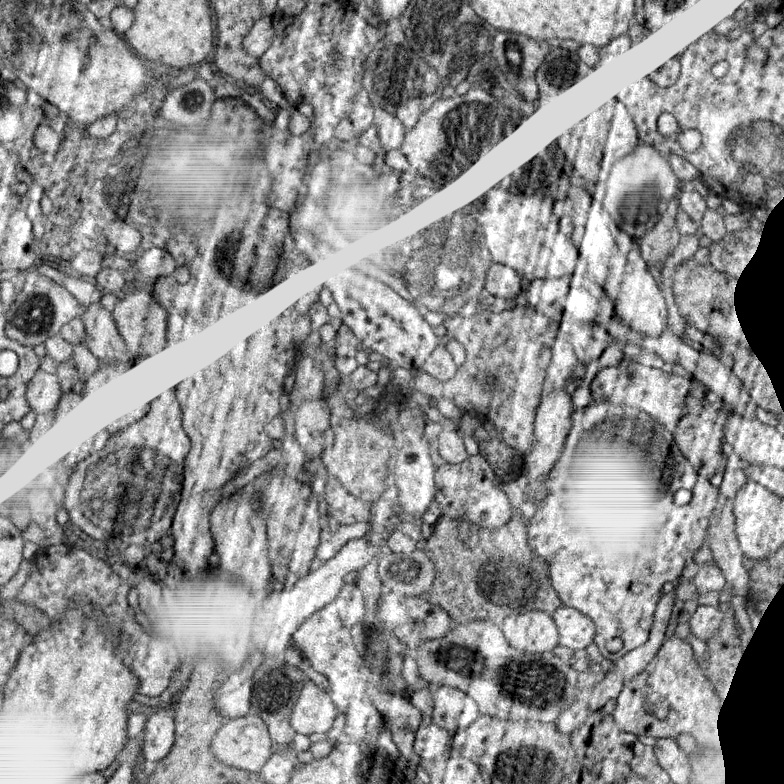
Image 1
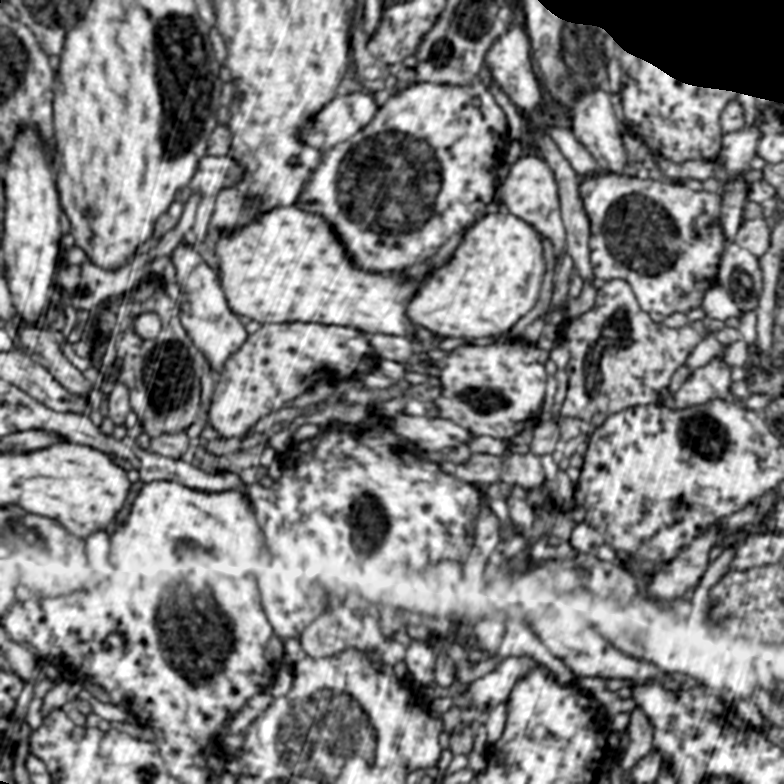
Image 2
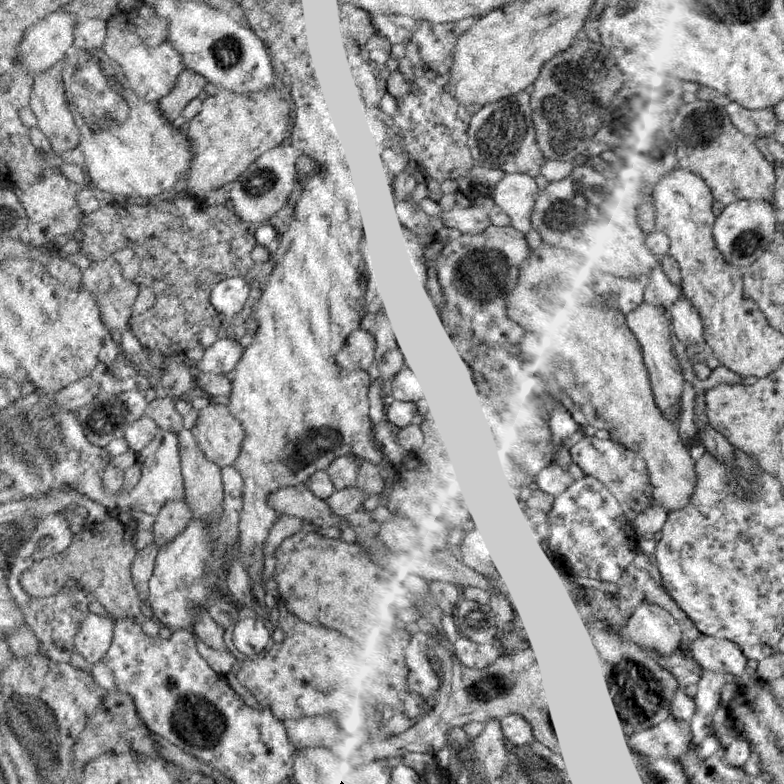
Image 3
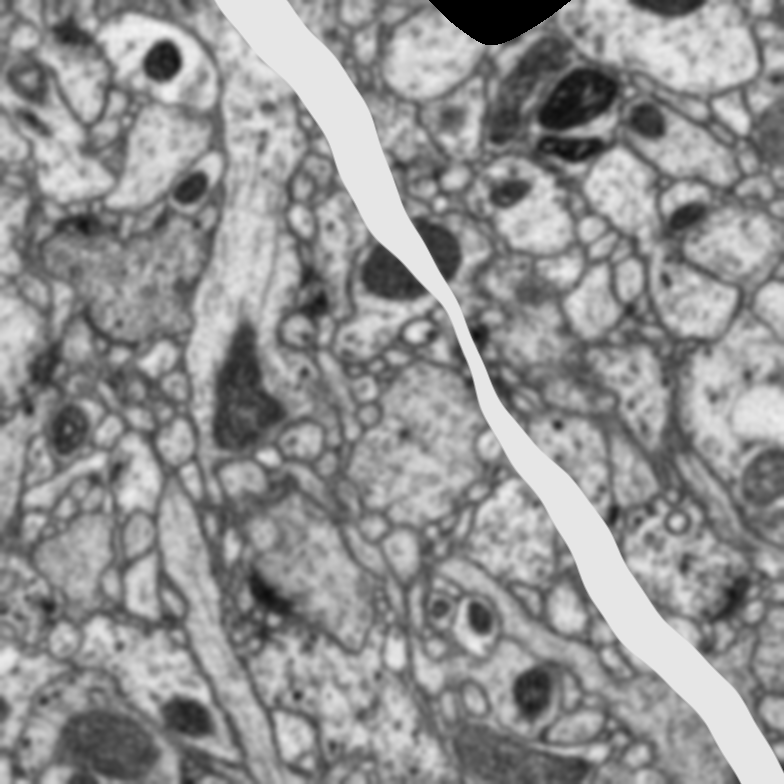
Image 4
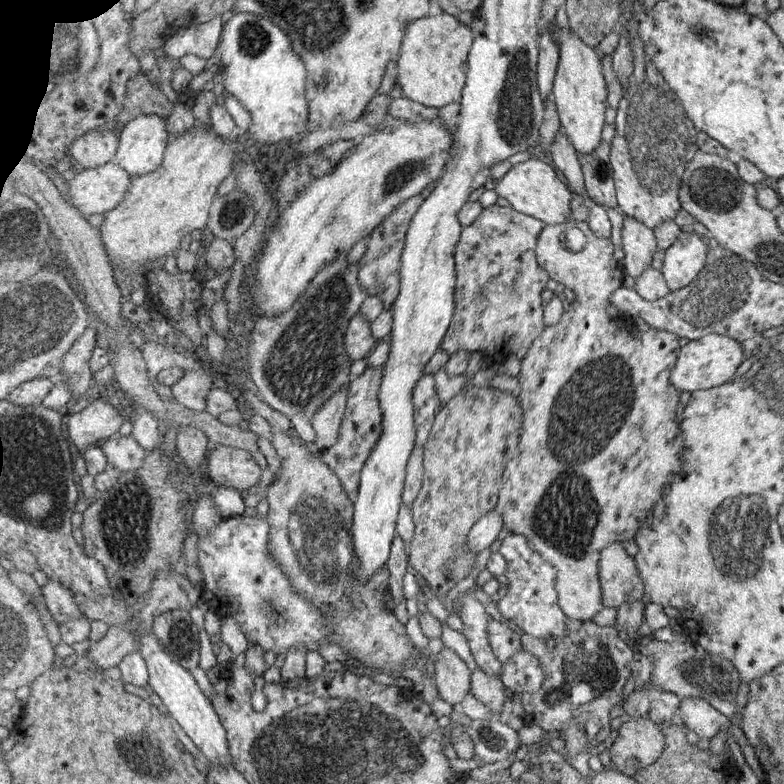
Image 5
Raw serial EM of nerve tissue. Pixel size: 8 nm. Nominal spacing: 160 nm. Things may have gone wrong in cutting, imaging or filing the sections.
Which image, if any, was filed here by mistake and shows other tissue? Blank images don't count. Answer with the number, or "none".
2

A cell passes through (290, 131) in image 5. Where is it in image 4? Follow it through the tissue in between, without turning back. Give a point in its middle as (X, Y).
(158, 57)

